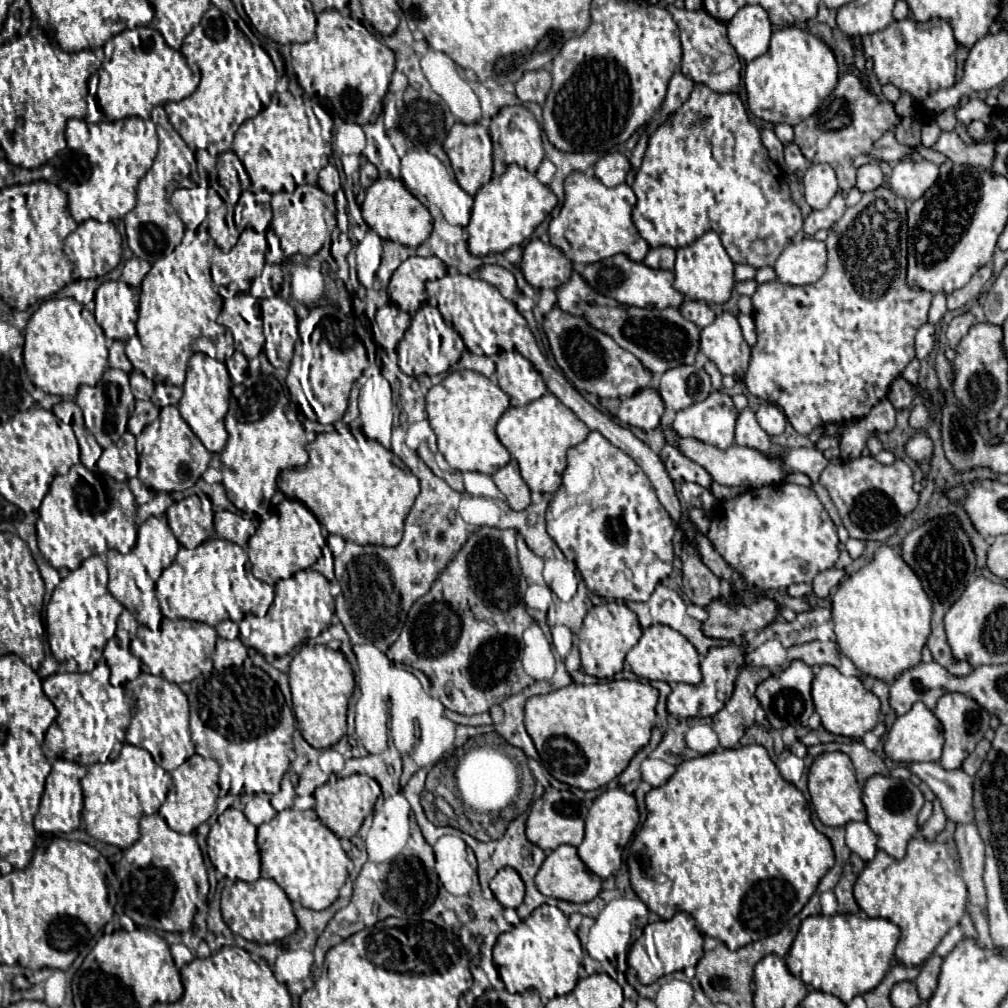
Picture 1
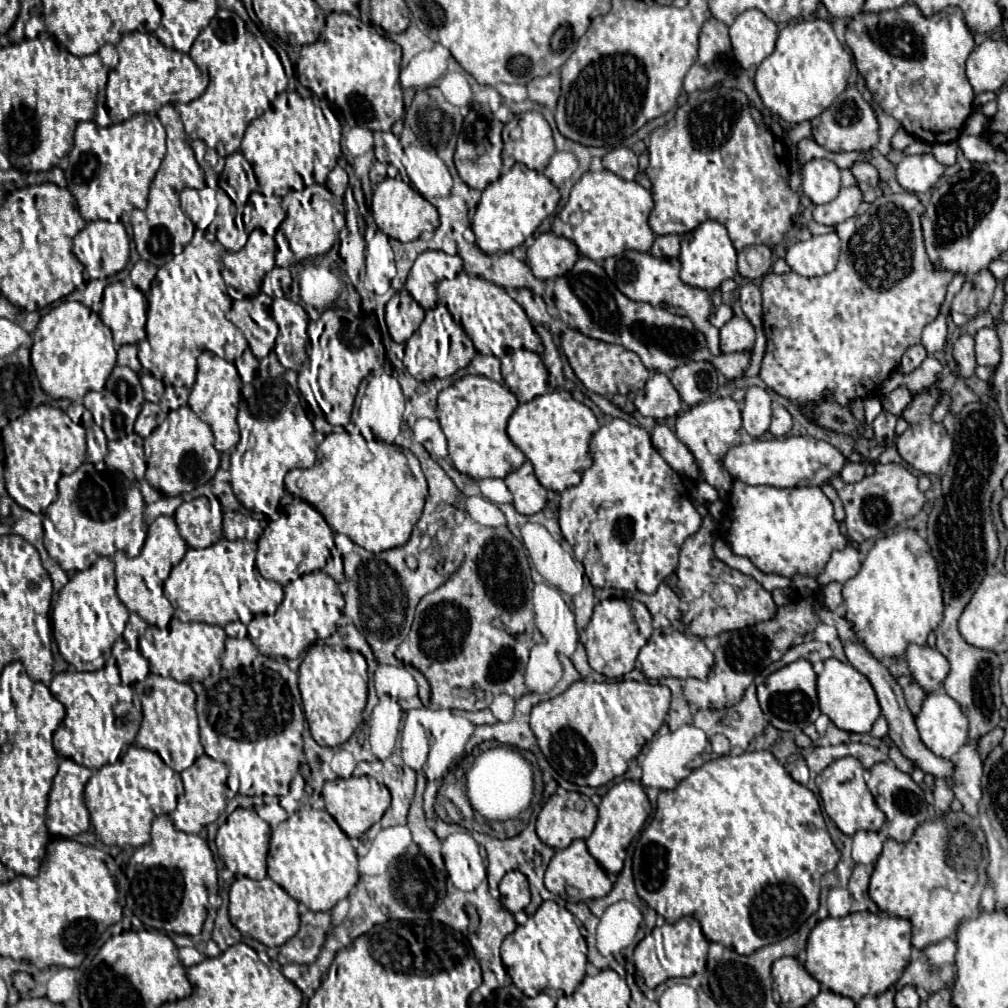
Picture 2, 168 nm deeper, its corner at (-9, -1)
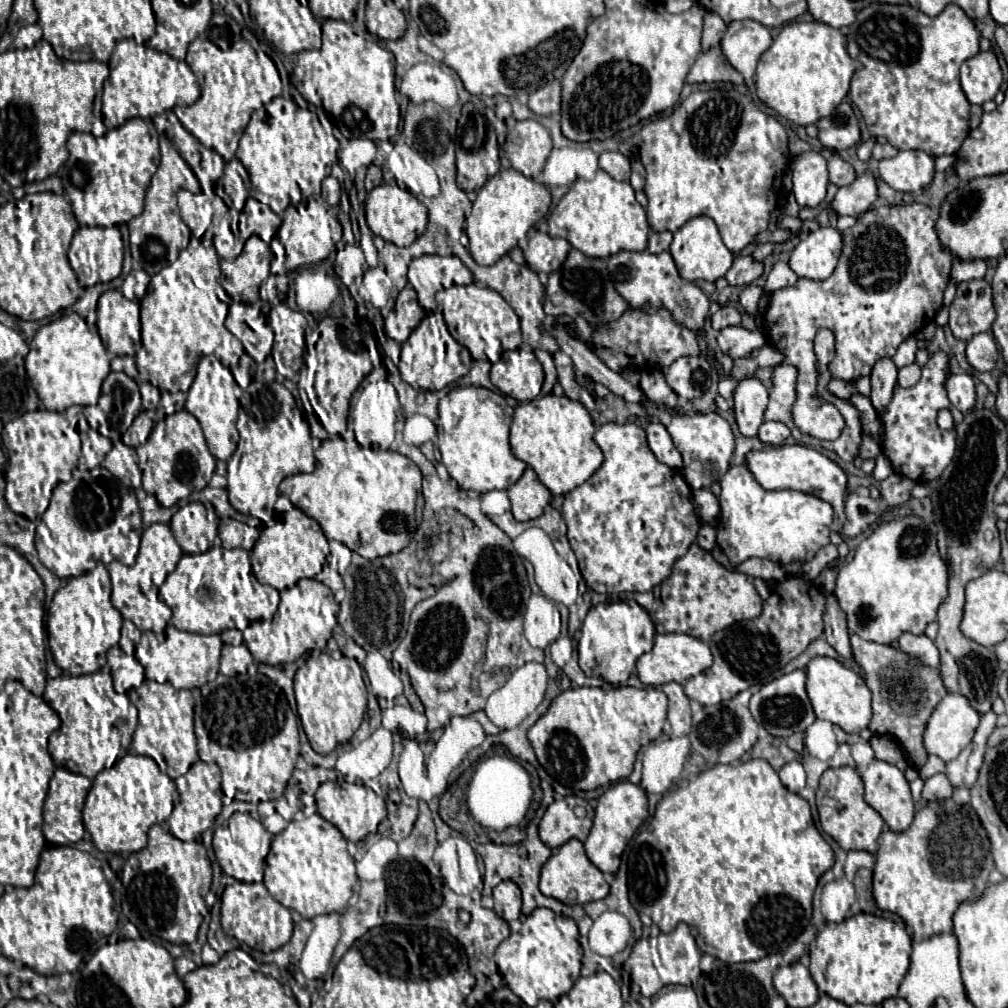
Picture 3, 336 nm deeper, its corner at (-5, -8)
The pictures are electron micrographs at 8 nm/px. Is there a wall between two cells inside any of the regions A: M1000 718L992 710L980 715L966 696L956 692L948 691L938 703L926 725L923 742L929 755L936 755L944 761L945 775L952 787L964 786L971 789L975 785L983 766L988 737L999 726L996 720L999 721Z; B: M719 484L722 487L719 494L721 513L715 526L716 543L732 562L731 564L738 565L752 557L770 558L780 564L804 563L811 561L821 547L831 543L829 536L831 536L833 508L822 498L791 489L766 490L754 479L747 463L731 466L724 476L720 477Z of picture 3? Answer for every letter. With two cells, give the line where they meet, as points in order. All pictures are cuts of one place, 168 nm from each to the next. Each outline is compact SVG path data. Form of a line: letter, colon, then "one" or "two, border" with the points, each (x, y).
A: two, border (981, 715), (974, 732), (974, 737), (956, 757), (945, 763)
B: one

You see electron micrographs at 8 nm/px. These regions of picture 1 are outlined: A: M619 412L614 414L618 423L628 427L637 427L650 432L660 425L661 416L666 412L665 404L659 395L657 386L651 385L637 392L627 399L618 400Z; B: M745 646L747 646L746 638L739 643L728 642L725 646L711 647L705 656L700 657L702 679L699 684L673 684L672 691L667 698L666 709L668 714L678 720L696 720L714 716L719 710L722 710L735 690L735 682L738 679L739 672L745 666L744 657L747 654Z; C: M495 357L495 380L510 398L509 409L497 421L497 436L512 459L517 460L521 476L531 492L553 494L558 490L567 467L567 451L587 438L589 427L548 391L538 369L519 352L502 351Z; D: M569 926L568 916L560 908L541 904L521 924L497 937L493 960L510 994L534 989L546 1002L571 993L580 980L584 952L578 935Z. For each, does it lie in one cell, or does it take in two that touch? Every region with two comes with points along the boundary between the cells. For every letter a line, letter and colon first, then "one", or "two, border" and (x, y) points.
A: one
B: one
C: two, border (548, 391), (525, 405), (510, 407)
D: one

